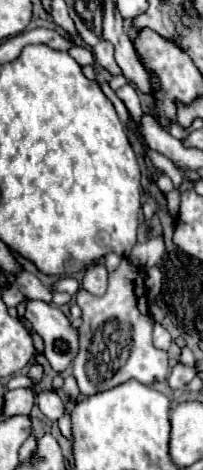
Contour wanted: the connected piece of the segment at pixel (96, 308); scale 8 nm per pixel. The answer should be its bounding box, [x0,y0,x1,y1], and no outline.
[72,258,168,396]

